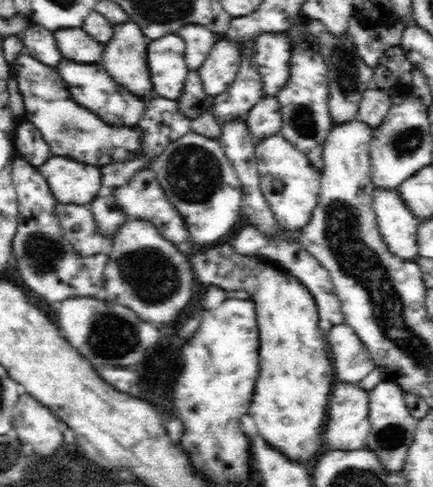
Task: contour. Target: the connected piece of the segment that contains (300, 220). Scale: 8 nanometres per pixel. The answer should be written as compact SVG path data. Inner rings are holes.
M280 134L269 136L255 148L261 191L284 232L300 233L309 223L318 204L321 171Z

